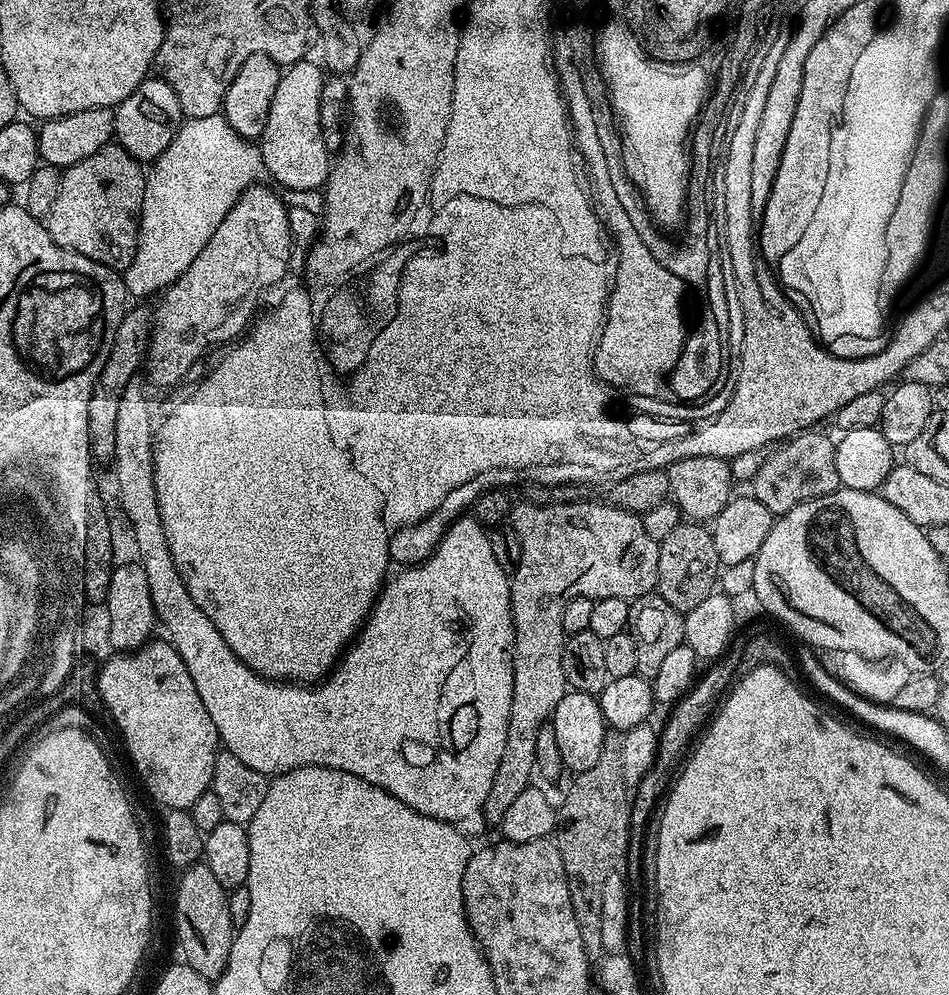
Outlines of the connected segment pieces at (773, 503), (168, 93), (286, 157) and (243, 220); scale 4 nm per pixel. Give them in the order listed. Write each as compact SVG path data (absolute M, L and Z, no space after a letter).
M809 430L793 436L765 455L758 474L754 474L750 481L750 494L762 502L762 506L766 506L766 510L770 510L776 518L794 510L794 506L802 506L802 502L834 494L842 487L838 466L834 462L835 453L833 437L823 436L820 430Z
M149 78L130 94L122 103L116 105L115 143L121 144L133 158L141 162L155 162L159 156L170 146L176 136L185 114L180 109L178 94L174 94L172 87L162 79Z
M305 58L296 64L287 65L280 73L278 90L274 90L274 102L270 102L270 114L266 114L266 126L262 130L258 147L264 171L273 176L284 190L320 190L328 183L330 153L323 141L323 128L320 125L320 99L326 79L326 72L312 58Z
M253 186L243 192L238 202L234 202L230 214L222 218L218 230L214 230L210 242L202 246L198 258L186 266L184 273L170 287L163 289L159 297L160 305L156 310L154 308L151 337L146 347L152 354L152 369L159 381L167 383L176 380L197 356L197 352L204 348L204 344L211 343L211 340L222 340L228 336L236 340L257 315L256 303L260 295L275 284L277 287L286 276L287 264L294 257L294 241L288 221L289 207L279 195L275 196L270 189L260 187Z

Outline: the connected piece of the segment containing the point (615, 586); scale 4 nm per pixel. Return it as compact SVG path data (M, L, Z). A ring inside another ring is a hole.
M575 498L571 508L520 508L510 522L522 546L520 565L510 576L512 625L516 631L512 647L514 694L502 762L498 762L494 786L490 786L482 809L482 816L492 826L499 825L506 806L533 783L538 732L551 721L558 702L569 691L562 670L560 609L574 598L622 598L631 602L656 587L660 541L646 534L637 513L596 500Z

